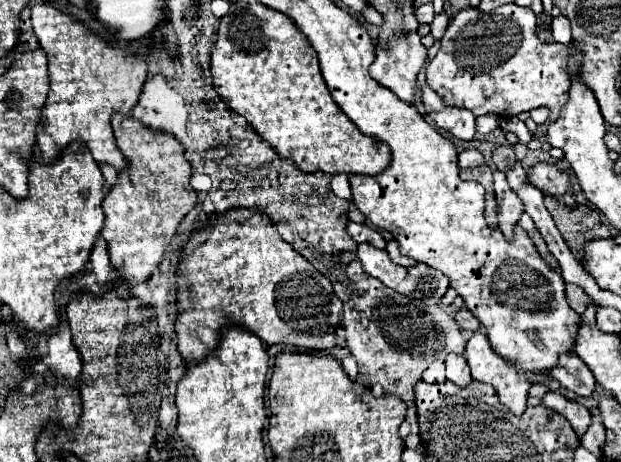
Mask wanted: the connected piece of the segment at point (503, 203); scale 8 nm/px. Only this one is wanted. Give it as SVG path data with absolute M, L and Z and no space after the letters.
M495 171L495 197L499 203L499 229L503 231L507 241L513 241L513 229L519 223L525 207L523 201L519 199L519 195L509 187L505 173L503 171Z

